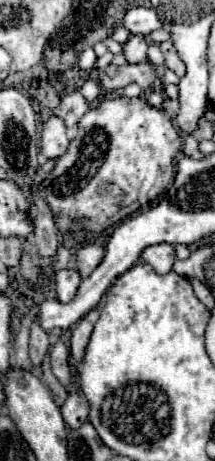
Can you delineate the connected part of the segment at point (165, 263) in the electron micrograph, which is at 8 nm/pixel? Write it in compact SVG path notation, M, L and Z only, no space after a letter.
M155 244L147 246L141 254L143 262L151 264L157 274L167 274L173 268L175 262L175 248L171 244Z

